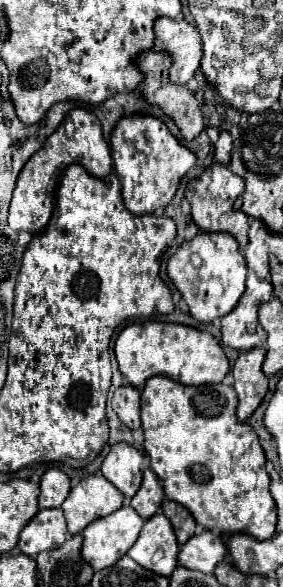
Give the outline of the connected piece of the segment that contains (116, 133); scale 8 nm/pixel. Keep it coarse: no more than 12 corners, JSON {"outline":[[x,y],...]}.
{"outline":[[130,114],[110,134],[124,204],[166,208],[196,164],[166,124]]}

